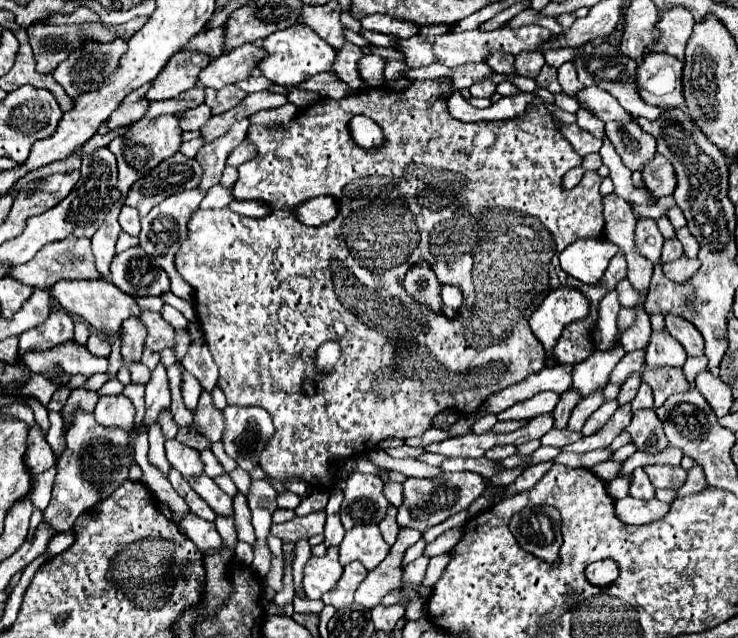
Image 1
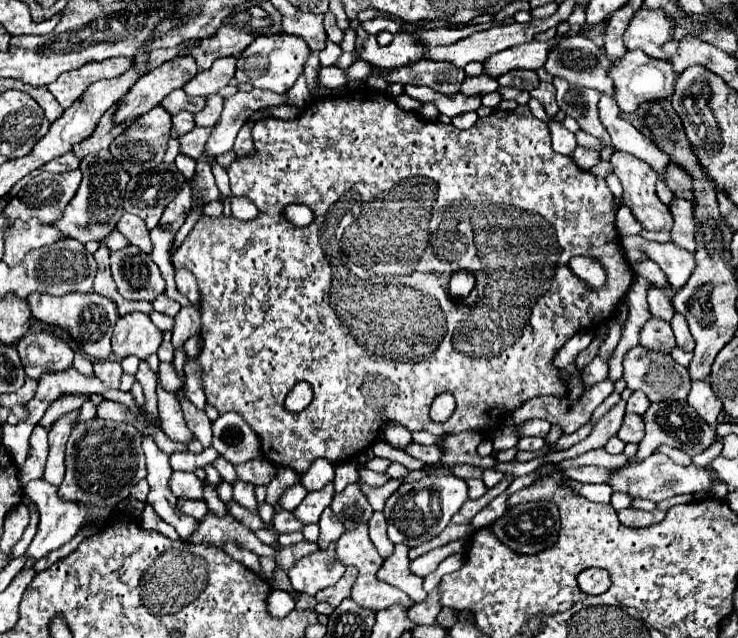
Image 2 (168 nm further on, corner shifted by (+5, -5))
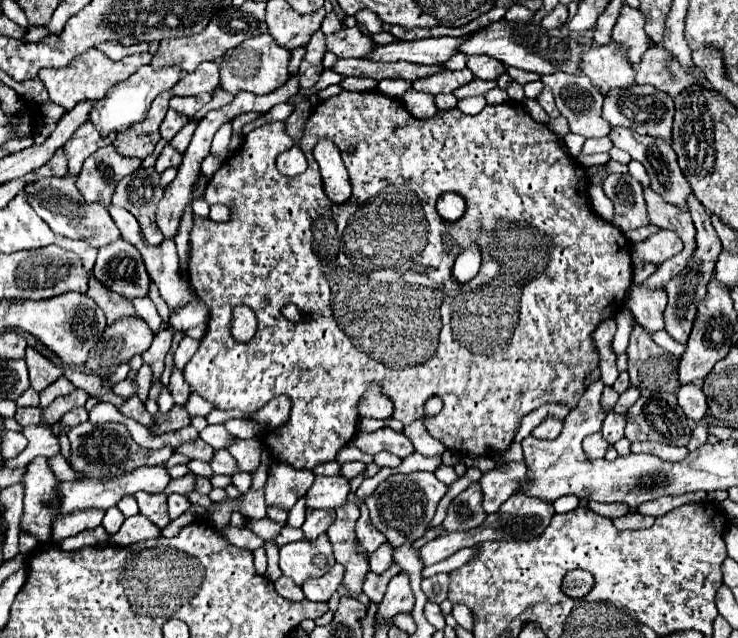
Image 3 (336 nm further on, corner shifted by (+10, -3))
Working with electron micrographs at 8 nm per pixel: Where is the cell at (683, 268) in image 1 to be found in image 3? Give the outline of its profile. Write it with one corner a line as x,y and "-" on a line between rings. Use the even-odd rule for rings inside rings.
659,230
657,234
651,234
647,240
633,246
633,256
643,262
661,264
667,258
679,254
683,250
681,238
671,230

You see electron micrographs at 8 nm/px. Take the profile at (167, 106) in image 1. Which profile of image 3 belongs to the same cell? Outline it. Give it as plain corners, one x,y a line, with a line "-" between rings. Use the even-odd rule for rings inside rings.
201,94
201,96
191,96
191,98
179,98
179,96
173,96
169,106
189,118
193,118
207,102
211,100
211,94

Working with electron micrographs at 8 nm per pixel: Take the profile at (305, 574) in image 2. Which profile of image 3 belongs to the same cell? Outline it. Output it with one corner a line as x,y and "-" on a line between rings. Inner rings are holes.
321,534
315,540
297,540
279,548
279,568
283,576
293,578
295,584
323,576
333,564
335,558
327,534

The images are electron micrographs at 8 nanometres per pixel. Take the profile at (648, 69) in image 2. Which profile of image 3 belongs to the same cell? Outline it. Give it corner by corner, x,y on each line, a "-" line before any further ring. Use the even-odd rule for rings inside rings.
609,42
599,48
591,48
581,56
581,72
589,76
593,86
597,86
603,94
611,88
631,86
635,80
635,72
625,58
625,54
617,52
617,44

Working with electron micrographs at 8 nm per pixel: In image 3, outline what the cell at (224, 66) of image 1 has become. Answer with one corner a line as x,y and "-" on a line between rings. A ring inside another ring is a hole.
203,62
195,72
185,74
175,86
175,96
197,96
203,92
213,92
219,86
219,64

